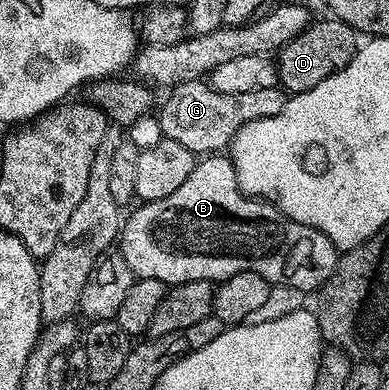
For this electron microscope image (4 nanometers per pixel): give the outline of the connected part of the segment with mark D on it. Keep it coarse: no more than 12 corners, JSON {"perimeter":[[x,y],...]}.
{"perimeter":[[338,18],[312,21],[277,51],[288,95],[317,88],[360,45]]}

